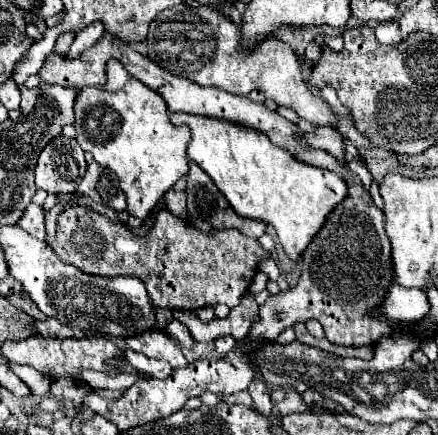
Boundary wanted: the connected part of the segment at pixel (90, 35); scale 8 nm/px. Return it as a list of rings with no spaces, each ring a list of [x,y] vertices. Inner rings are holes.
[[[101,23],[89,25],[87,29],[83,29],[83,31],[77,33],[73,45],[71,45],[69,51],[67,51],[67,57],[77,57],[77,55],[81,55],[85,49],[89,49],[89,47],[91,47],[93,43],[97,43],[101,37],[103,37],[103,25],[101,25]]]

